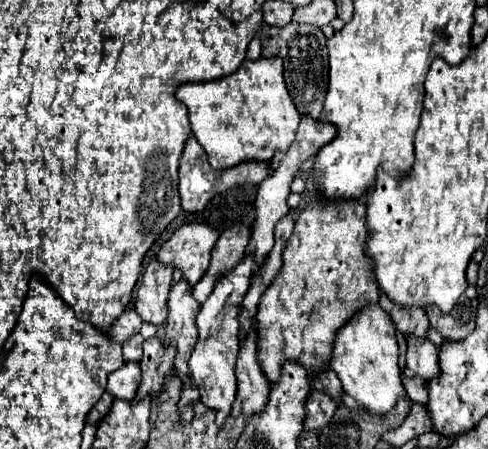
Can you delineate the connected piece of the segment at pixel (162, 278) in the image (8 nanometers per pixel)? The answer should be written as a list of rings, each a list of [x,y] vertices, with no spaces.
[[[152,259],[142,275],[140,287],[136,291],[136,311],[148,323],[162,325],[168,315],[168,295],[172,287],[172,273],[170,265],[162,265],[158,259]]]

